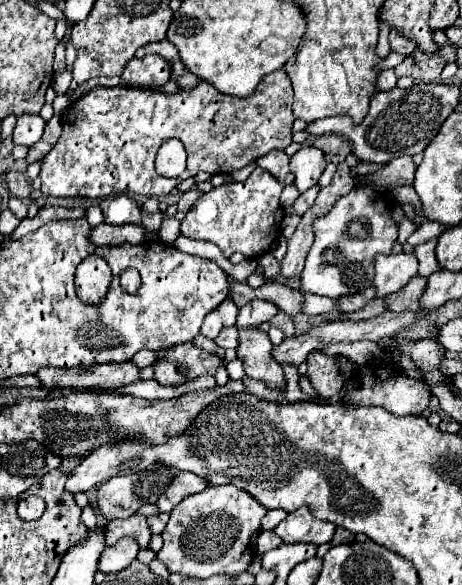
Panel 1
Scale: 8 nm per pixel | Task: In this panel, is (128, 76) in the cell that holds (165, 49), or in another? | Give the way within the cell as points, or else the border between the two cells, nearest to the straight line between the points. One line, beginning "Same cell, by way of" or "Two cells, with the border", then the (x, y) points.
Two cells, with the border (135, 57), (138, 60), (141, 60), (146, 55), (157, 55), (161, 56), (161, 58), (164, 58), (167, 62), (169, 62), (169, 64), (172, 65)

